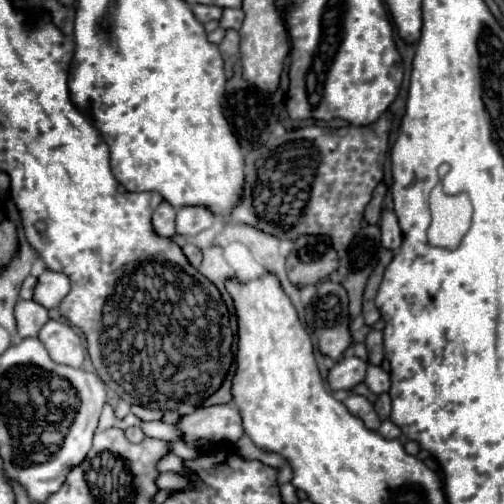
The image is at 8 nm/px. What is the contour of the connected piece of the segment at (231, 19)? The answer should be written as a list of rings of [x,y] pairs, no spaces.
[[[223,9],[223,17],[219,23],[223,29],[239,29],[243,23],[243,11],[241,9]]]

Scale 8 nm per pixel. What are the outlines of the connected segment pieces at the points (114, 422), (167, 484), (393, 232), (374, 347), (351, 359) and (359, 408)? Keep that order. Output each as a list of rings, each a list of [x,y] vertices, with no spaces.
[[[105,405],[105,409],[103,409],[103,413],[101,413],[101,419],[99,419],[99,427],[101,429],[109,429],[109,427],[127,427],[125,425],[127,421],[119,421],[117,417],[115,417],[115,413],[113,413],[113,407],[111,405]]]
[[[173,471],[161,473],[159,479],[157,479],[157,485],[159,485],[161,489],[171,489],[171,491],[177,491],[177,489],[181,489],[181,491],[191,489],[191,481],[187,481],[183,475],[173,473]]]
[[[383,211],[381,215],[381,245],[385,249],[397,251],[401,245],[401,231],[399,231],[399,223],[393,211]]]
[[[369,331],[367,349],[369,349],[369,363],[381,365],[383,361],[383,333],[381,331]]]
[[[355,355],[341,357],[335,367],[327,375],[327,383],[331,385],[331,391],[351,391],[355,385],[359,385],[365,379],[367,363]]]
[[[351,393],[351,395],[343,401],[343,405],[345,405],[355,417],[363,419],[365,427],[369,427],[369,429],[373,429],[373,431],[379,429],[381,421],[379,421],[379,417],[377,417],[373,405],[371,405],[363,395],[355,395],[355,393]]]

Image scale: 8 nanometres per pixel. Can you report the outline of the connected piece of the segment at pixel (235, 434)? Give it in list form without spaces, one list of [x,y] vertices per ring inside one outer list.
[[[213,405],[199,407],[195,413],[185,415],[179,423],[187,443],[197,439],[209,439],[219,445],[233,445],[243,437],[243,421],[237,407]]]

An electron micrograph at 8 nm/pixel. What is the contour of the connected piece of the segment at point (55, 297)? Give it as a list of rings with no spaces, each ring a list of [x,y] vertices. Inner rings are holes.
[[[45,269],[39,275],[33,299],[37,303],[41,303],[43,307],[51,309],[51,307],[57,307],[67,293],[69,293],[69,279],[67,279],[67,275],[51,271],[51,269]]]

